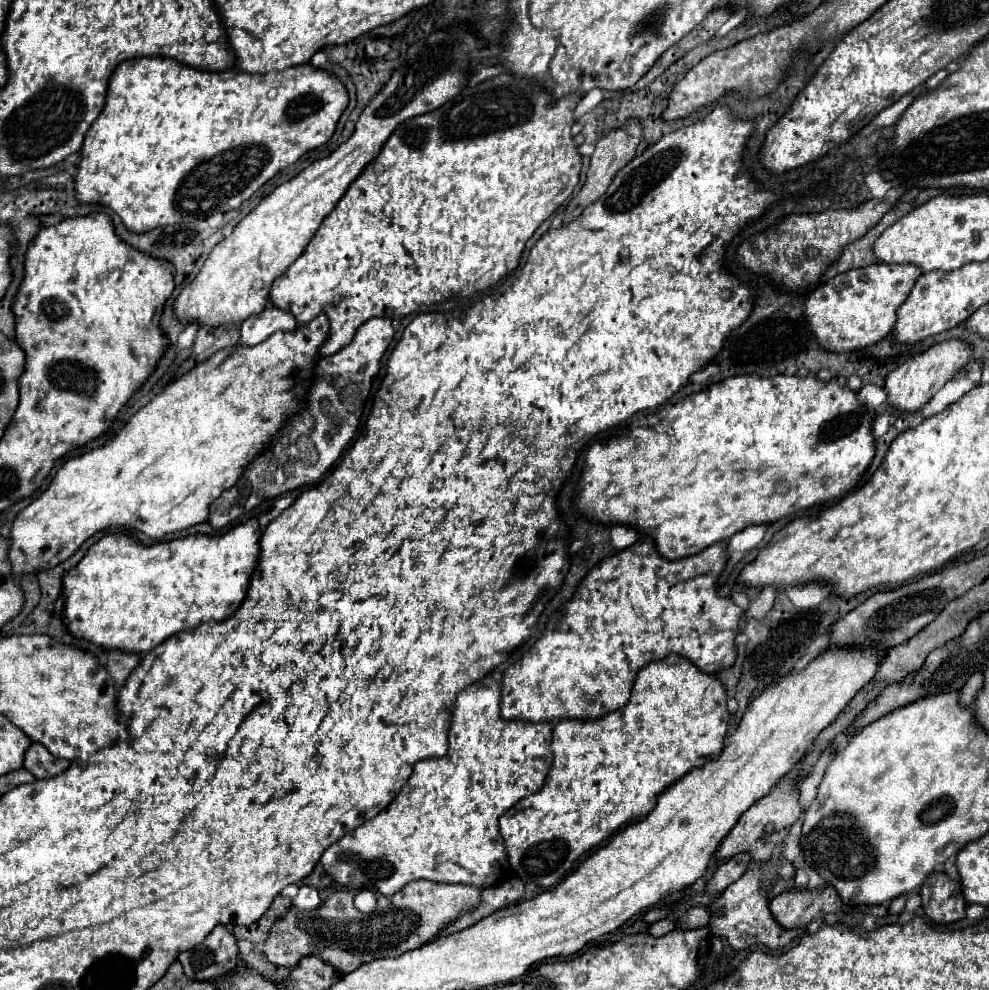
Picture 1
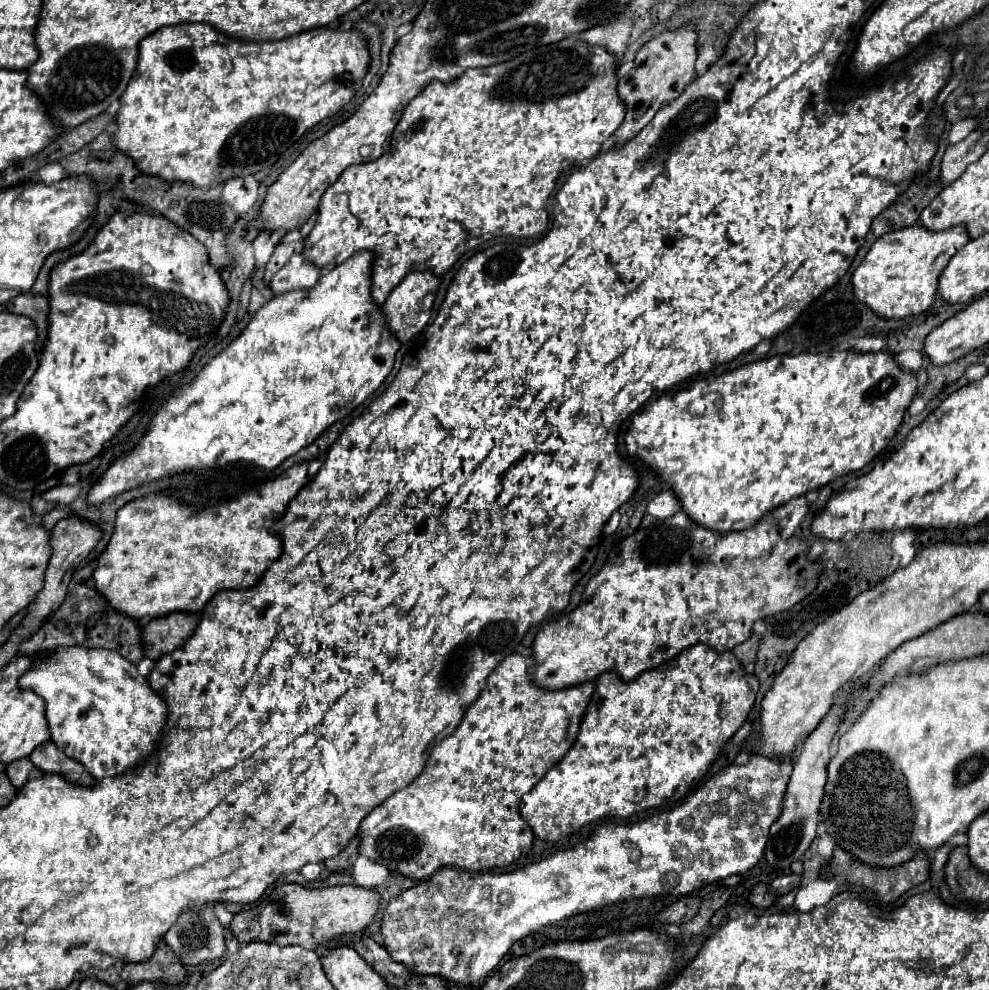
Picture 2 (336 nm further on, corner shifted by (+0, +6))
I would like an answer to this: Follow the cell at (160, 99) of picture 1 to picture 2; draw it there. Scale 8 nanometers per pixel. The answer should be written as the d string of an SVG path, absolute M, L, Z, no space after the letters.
M207 24L165 26L165 28L159 28L157 32L149 34L139 46L137 68L133 72L133 78L131 78L127 90L121 96L121 106L115 116L117 130L113 134L113 144L117 150L121 150L123 154L127 154L129 158L135 160L139 172L157 176L159 180L169 182L169 184L181 182L181 184L191 184L195 188L211 188L211 186L227 182L229 178L251 176L251 174L271 168L279 160L279 156L289 146L293 146L309 128L313 128L321 120L337 114L361 88L361 80L367 72L367 66L369 66L367 44L365 44L365 38L355 30L341 32L337 28L313 28L313 30L307 30L307 32L277 40L277 42L237 42L237 40L223 36L221 32L217 32L215 28L211 28Z

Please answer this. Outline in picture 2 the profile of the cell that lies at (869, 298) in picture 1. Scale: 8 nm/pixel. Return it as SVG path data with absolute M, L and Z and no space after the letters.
M909 226L883 234L855 268L851 282L853 294L879 318L907 318L925 312L935 300L939 272L969 242L965 228L949 228L945 232L929 232L921 226Z

